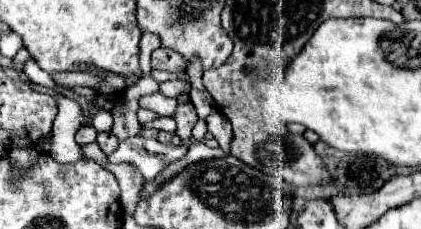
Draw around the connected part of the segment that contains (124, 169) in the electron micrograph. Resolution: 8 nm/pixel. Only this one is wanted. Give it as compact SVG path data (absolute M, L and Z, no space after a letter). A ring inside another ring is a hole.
M128 163L112 165L112 167L108 167L108 169L114 173L114 177L116 177L118 183L120 183L124 213L134 213L134 207L136 207L136 195L138 195L140 189L142 189L144 177L136 171L136 167L132 167L132 165L128 165Z

